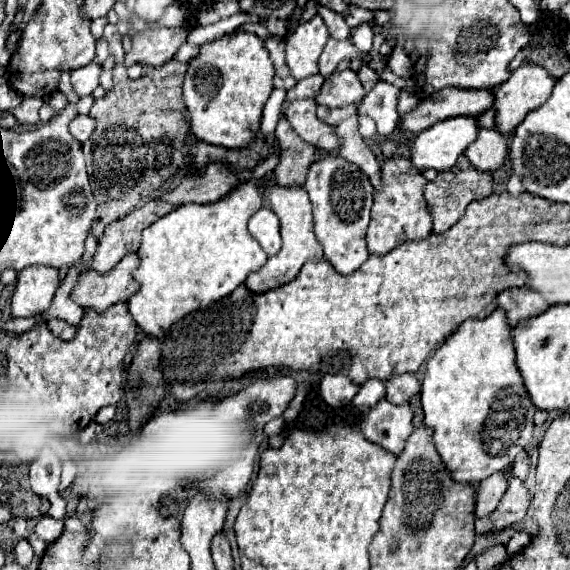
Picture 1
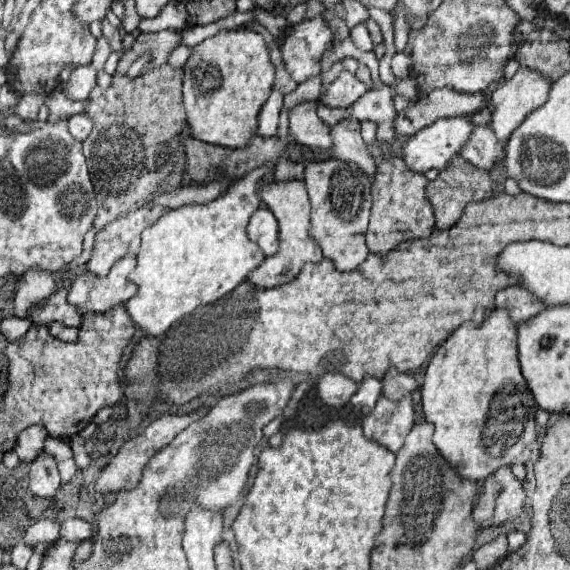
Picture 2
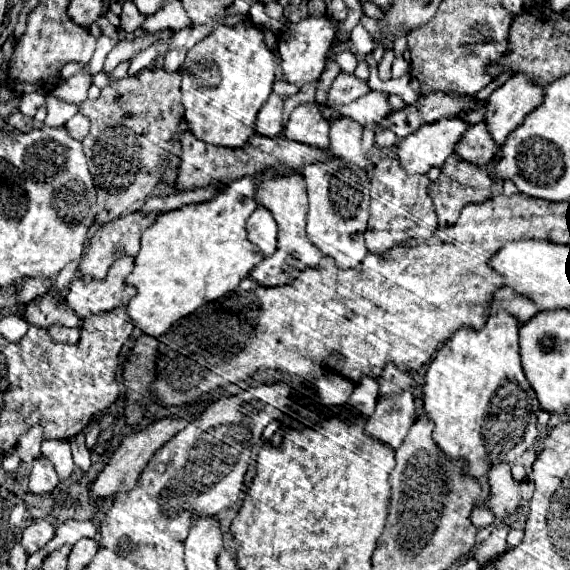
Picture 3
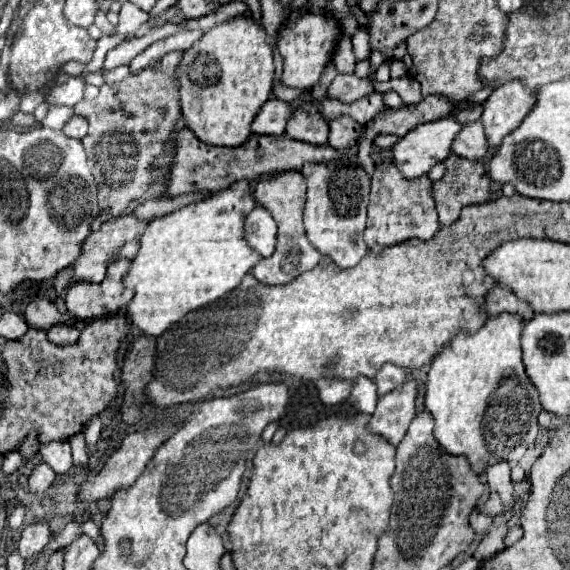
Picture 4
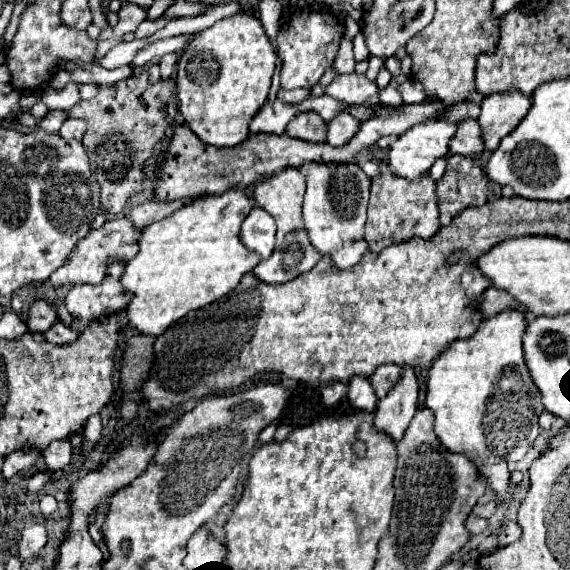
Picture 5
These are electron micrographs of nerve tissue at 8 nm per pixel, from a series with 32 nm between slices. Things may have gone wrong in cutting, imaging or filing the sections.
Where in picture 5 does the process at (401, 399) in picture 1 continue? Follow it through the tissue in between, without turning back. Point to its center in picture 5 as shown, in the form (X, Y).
(385, 380)

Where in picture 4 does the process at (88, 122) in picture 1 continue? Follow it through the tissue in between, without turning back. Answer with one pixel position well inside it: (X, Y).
(77, 128)

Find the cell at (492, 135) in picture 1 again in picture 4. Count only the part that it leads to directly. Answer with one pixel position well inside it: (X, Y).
(473, 145)

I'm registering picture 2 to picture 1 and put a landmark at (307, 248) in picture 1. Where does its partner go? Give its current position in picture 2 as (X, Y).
(307, 248)

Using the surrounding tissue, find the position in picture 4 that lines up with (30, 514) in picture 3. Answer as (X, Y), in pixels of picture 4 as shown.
(30, 514)

